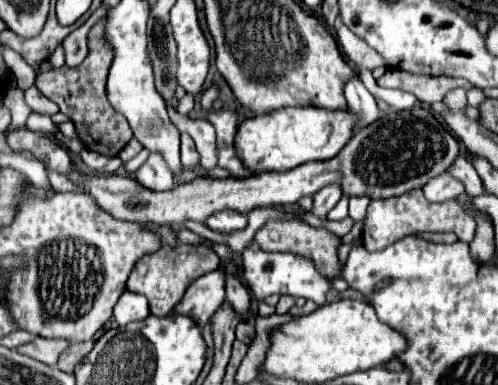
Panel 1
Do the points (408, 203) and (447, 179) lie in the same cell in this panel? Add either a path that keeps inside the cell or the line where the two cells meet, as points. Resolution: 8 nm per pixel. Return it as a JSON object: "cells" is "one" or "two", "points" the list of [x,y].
{"cells":"two","points":[[422,189],[425,198],[429,202],[443,203],[453,200],[458,201]]}

